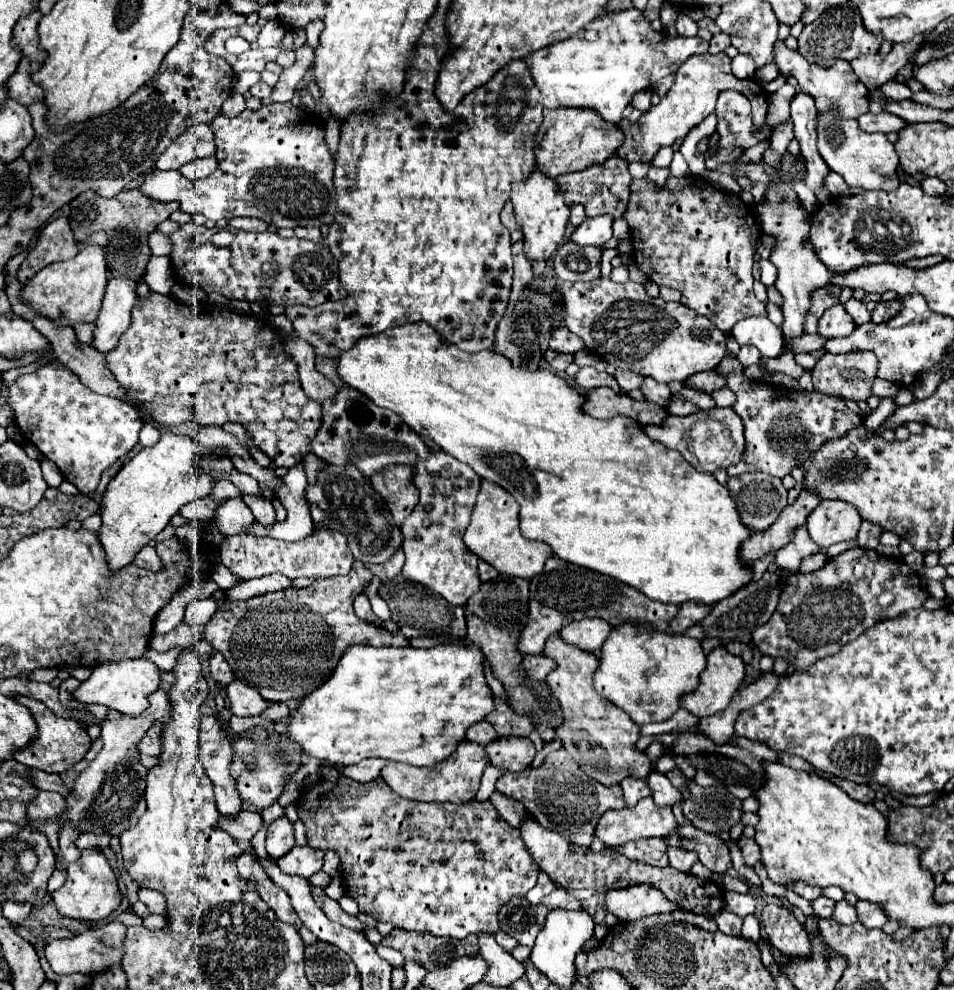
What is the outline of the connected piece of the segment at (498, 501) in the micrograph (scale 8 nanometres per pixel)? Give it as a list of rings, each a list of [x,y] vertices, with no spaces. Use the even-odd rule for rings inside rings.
[[[483,480],[481,482],[481,492],[477,496],[477,504],[471,514],[471,524],[467,532],[463,534],[465,546],[477,554],[481,560],[491,564],[495,570],[507,576],[517,576],[517,578],[533,578],[539,574],[545,566],[545,560],[553,554],[551,548],[543,542],[531,542],[521,536],[519,530],[519,506],[515,498],[505,492],[501,486],[495,482]]]

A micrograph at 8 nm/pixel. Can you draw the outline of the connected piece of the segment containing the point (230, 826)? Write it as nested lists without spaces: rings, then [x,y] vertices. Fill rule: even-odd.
[[[241,812],[237,814],[237,818],[229,820],[229,818],[219,818],[219,826],[223,830],[227,830],[237,842],[245,842],[249,844],[251,838],[257,834],[257,830],[263,826],[263,818],[259,812]]]

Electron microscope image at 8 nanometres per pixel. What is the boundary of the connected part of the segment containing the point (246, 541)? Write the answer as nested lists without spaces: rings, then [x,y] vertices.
[[[317,526],[313,532],[303,538],[301,542],[283,542],[283,540],[273,540],[273,538],[255,538],[247,536],[245,533],[237,536],[225,536],[221,542],[221,564],[229,568],[237,578],[241,580],[253,580],[261,578],[265,574],[285,574],[287,578],[325,578],[325,576],[343,576],[349,574],[353,556],[349,554],[347,538],[337,532],[329,530],[327,526]]]

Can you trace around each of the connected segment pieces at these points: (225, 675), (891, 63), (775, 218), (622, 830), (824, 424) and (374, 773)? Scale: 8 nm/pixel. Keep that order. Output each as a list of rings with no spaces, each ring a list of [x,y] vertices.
[[[215,652],[215,654],[211,656],[211,660],[209,660],[209,672],[211,672],[213,680],[217,680],[221,686],[227,686],[229,682],[235,680],[229,664],[225,662],[225,658],[223,658],[219,652]]]
[[[917,36],[903,44],[893,44],[893,50],[887,56],[871,54],[871,56],[859,56],[851,62],[853,72],[857,74],[859,82],[863,82],[869,90],[877,90],[881,84],[893,80],[893,76],[911,62],[913,54],[921,46],[923,38]]]
[[[771,182],[767,190],[767,204],[757,206],[757,214],[761,220],[761,230],[775,238],[775,250],[771,254],[771,262],[779,270],[779,278],[775,282],[775,288],[783,294],[783,316],[785,322],[781,326],[783,334],[787,338],[795,338],[803,334],[803,320],[809,312],[811,292],[815,288],[827,286],[833,272],[815,256],[813,248],[805,244],[805,238],[809,236],[809,222],[805,212],[797,206],[797,194],[793,190],[791,182]]]
[[[643,798],[635,808],[605,812],[597,824],[595,836],[605,848],[617,848],[641,838],[675,834],[677,826],[671,808],[657,808],[653,798]]]
[[[725,356],[715,370],[721,372],[721,376],[727,380],[725,388],[729,388],[737,398],[731,408],[741,416],[747,440],[739,464],[727,468],[729,476],[761,470],[783,478],[791,472],[791,468],[803,466],[805,458],[811,458],[825,442],[843,438],[845,434],[849,434],[849,430],[863,424],[863,420],[853,414],[841,398],[825,396],[817,390],[801,392],[777,384],[771,386],[763,380],[749,380],[743,374],[739,360],[733,356]]]
[[[367,758],[365,762],[359,762],[357,766],[343,768],[343,774],[347,778],[351,778],[351,780],[357,780],[357,782],[369,782],[369,780],[379,778],[379,772],[381,772],[383,766],[385,766],[385,760],[381,760],[381,758]]]

